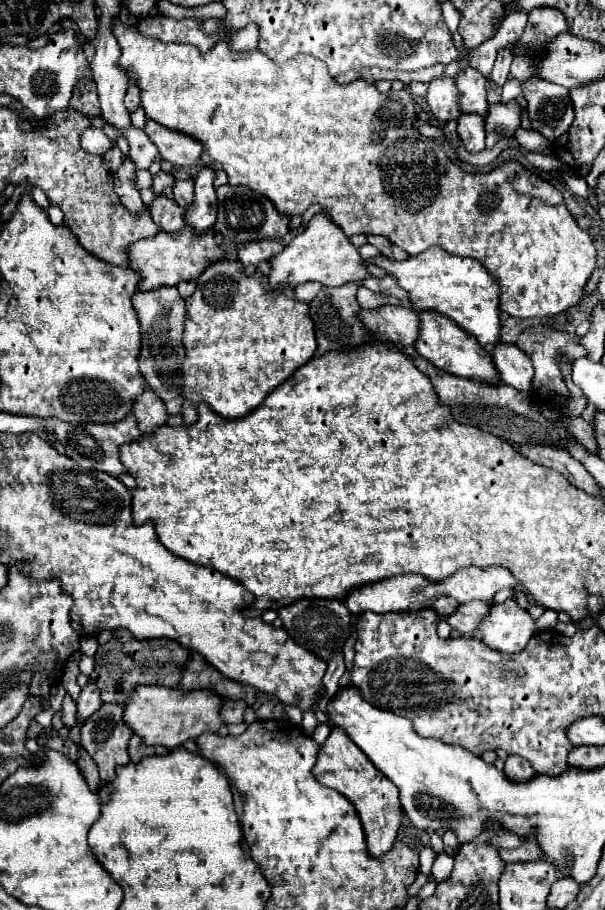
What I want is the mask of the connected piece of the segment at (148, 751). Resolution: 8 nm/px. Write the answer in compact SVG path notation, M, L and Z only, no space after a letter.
M132 735L128 753L130 753L130 761L140 761L142 757L148 757L148 755L166 755L168 749L166 747L148 747L140 735Z

